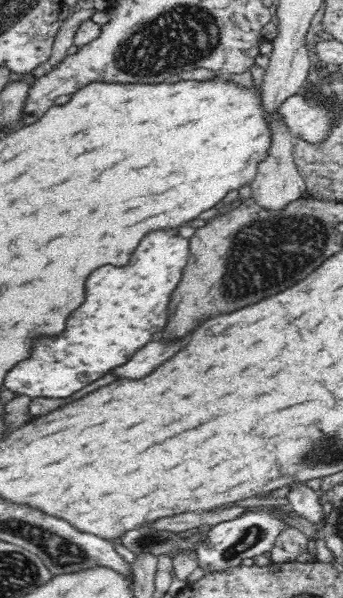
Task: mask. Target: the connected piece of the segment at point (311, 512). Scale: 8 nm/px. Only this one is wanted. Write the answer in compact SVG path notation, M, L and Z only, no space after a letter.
M291 483L286 497L299 516L303 516L313 525L324 522L325 526L327 514L324 512L324 507L319 504L319 495L320 492L307 487L304 483Z

